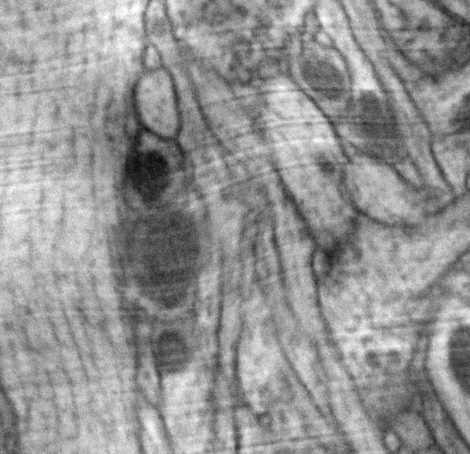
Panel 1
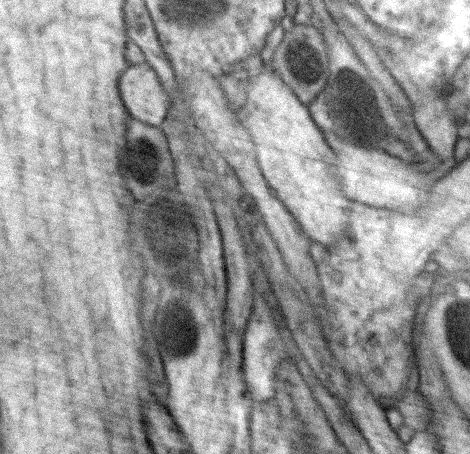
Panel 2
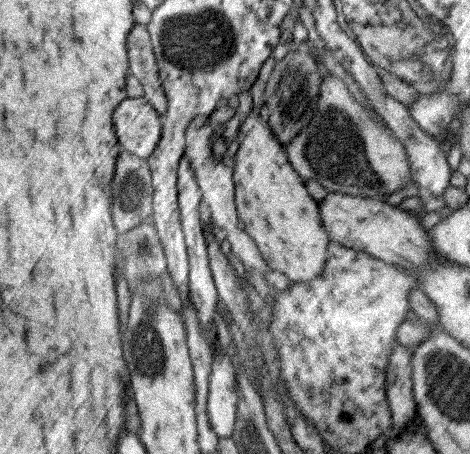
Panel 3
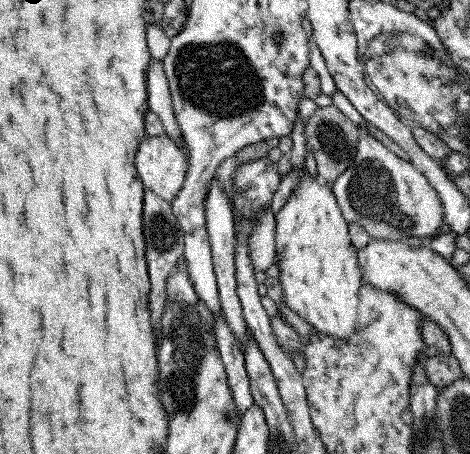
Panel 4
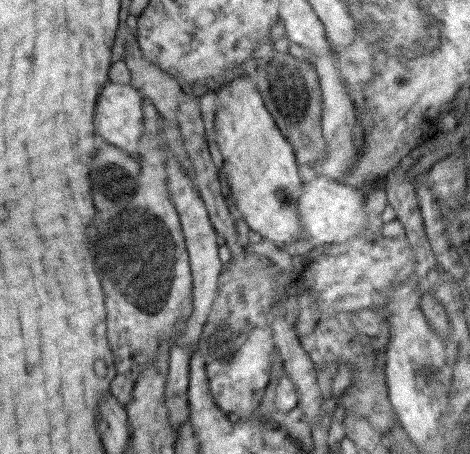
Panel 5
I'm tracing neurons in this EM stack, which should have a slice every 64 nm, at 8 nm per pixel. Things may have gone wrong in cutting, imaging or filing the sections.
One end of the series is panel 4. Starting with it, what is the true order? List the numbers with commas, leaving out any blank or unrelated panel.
4, 3, 2, 1, 5

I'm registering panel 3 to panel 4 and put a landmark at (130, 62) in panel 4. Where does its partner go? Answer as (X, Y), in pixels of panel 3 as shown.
(115, 29)

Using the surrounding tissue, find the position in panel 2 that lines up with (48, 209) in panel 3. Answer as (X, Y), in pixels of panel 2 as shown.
(63, 187)

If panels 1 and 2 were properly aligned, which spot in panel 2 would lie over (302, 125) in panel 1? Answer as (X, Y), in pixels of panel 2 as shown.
(280, 118)

